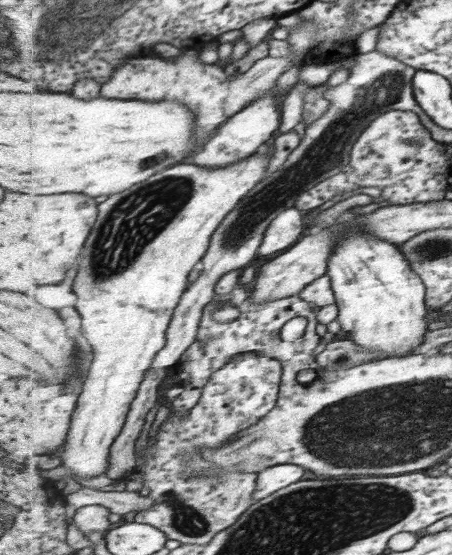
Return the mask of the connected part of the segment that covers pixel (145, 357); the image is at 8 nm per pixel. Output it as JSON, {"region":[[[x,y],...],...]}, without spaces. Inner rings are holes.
{"region":[[[263,146],[258,153],[255,152],[246,160],[241,160],[222,168],[201,167],[193,163],[193,161],[187,160],[185,163],[175,165],[175,167],[171,167],[167,171],[161,171],[155,177],[147,179],[145,183],[141,183],[137,187],[131,187],[129,191],[117,193],[117,195],[113,195],[113,197],[109,197],[107,201],[101,203],[101,219],[99,219],[99,223],[95,223],[95,229],[91,233],[91,241],[87,241],[87,249],[85,249],[83,261],[81,261],[81,271],[79,271],[79,277],[77,277],[75,287],[73,287],[75,293],[79,295],[77,309],[79,309],[79,313],[81,313],[83,318],[83,335],[87,337],[85,343],[93,351],[94,360],[92,361],[88,378],[85,380],[85,389],[83,389],[83,393],[79,397],[79,409],[75,409],[73,425],[70,427],[70,432],[65,442],[66,449],[54,459],[54,461],[58,461],[63,466],[71,469],[75,475],[89,478],[101,475],[101,473],[105,474],[109,467],[109,455],[111,455],[112,445],[117,437],[121,435],[134,399],[138,396],[143,380],[146,379],[146,373],[152,369],[155,357],[158,356],[158,353],[162,351],[165,343],[167,343],[167,329],[169,329],[169,323],[173,319],[173,313],[175,313],[177,305],[182,300],[183,294],[190,288],[190,283],[188,282],[191,271],[206,256],[207,250],[210,248],[210,240],[214,233],[218,231],[222,221],[226,219],[229,213],[239,205],[239,202],[249,192],[253,191],[266,178],[272,155],[269,149],[267,151],[262,150],[266,146]],[[113,213],[115,213],[115,259],[113,259],[113,245],[111,245],[111,241],[113,241]]]}

